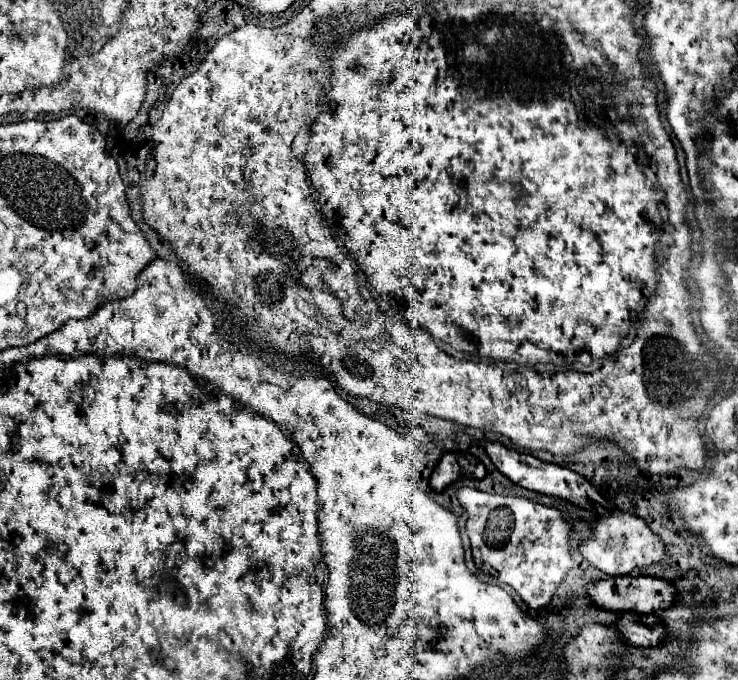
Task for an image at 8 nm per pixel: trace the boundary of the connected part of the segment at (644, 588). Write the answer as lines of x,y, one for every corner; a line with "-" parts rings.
620,576
620,578
610,578
596,582
588,588
590,598
596,606
606,608
606,610
616,610
616,612
636,612
636,614
650,614
656,610
670,608
676,600
676,588
668,580
662,578
652,578
652,576

